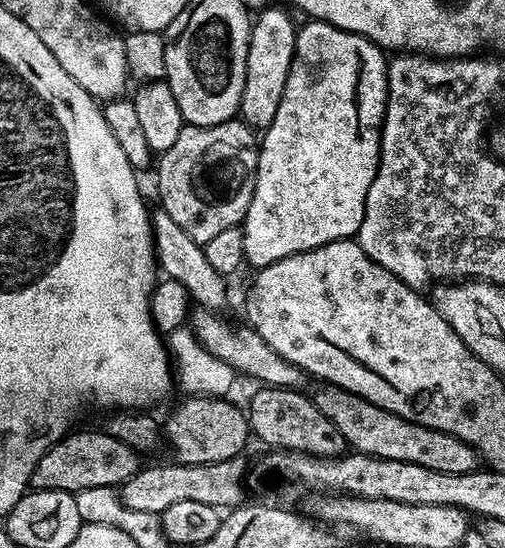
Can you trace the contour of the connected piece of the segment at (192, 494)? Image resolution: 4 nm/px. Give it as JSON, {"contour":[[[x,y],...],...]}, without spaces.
{"contour":[[[242,455],[234,456],[232,460],[217,462],[216,464],[151,464],[140,467],[138,472],[134,472],[118,489],[118,496],[123,500],[125,506],[132,510],[141,510],[142,513],[159,515],[159,513],[169,510],[169,506],[174,506],[176,502],[205,502],[205,506],[213,506],[220,510],[230,510],[239,507],[244,503],[245,477],[249,471],[248,461],[243,461]]]}

